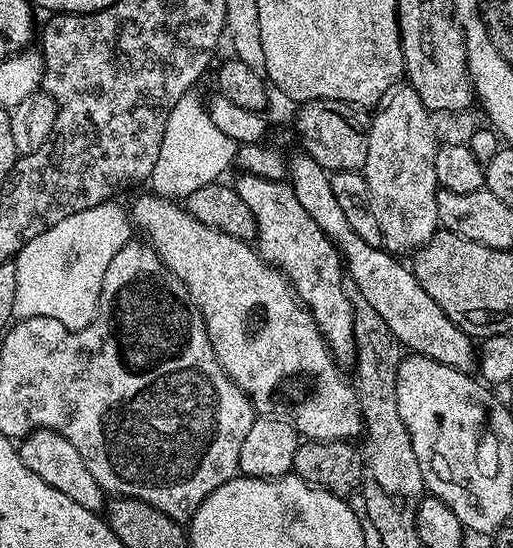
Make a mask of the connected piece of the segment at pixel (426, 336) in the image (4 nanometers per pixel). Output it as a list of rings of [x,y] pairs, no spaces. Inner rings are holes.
[[[298,154],[298,158],[288,159],[287,181],[293,187],[295,196],[299,196],[299,204],[307,208],[307,216],[311,216],[315,224],[319,224],[321,231],[337,247],[348,277],[357,285],[357,293],[363,296],[367,304],[371,304],[371,308],[375,308],[375,312],[379,312],[379,316],[383,316],[387,328],[391,328],[391,332],[406,351],[422,354],[456,370],[472,371],[479,362],[474,339],[463,333],[443,312],[443,308],[439,308],[439,304],[435,304],[435,300],[427,296],[412,269],[406,263],[404,266],[400,257],[363,240],[363,236],[359,236],[355,228],[347,224],[341,198],[331,192],[330,171],[324,170],[309,154]]]

